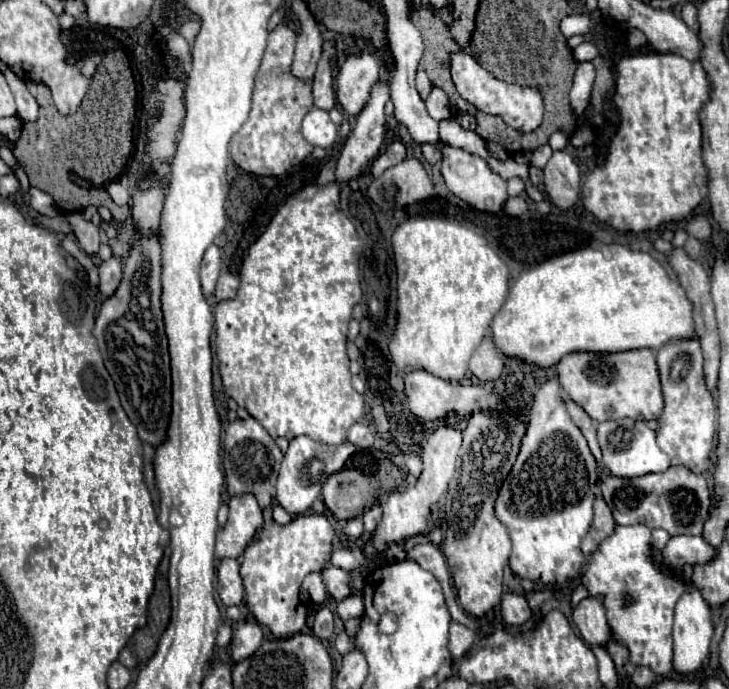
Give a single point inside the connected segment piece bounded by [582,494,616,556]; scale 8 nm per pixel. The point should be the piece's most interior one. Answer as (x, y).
(603, 524)

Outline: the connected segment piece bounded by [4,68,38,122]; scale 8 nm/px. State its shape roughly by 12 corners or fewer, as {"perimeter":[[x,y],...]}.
{"perimeter":[[4,70],[6,82],[16,98],[18,118],[34,122],[38,102],[26,84]]}

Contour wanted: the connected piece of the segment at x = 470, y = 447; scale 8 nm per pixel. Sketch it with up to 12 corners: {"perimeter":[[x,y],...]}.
{"perimeter":[[472,414],[442,552],[458,604],[484,616],[510,556],[494,516],[526,420]]}

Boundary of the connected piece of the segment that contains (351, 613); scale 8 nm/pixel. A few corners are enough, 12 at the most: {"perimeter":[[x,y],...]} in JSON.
{"perimeter":[[348,596],[338,604],[342,620],[362,616],[364,600]]}

